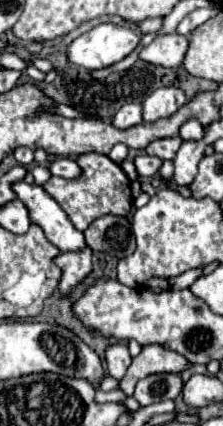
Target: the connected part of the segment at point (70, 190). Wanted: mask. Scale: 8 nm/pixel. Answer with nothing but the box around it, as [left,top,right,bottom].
[44,154,132,226]

